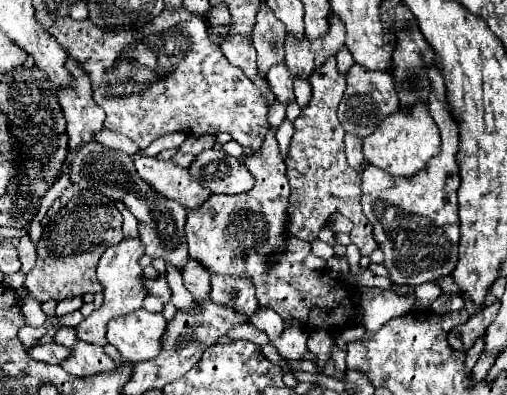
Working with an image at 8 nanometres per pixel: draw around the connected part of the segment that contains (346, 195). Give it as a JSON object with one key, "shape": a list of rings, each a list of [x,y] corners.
{"shape":[[[329,59],[329,63],[325,63],[321,71],[313,73],[313,79],[309,81],[313,87],[313,97],[295,121],[295,135],[291,139],[289,157],[285,161],[291,185],[289,235],[295,235],[303,241],[311,241],[327,223],[329,215],[333,211],[339,211],[341,215],[353,221],[351,241],[359,247],[363,257],[369,257],[377,249],[377,241],[373,237],[371,223],[361,211],[361,177],[349,167],[345,159],[345,131],[337,119],[337,105],[345,91],[345,75],[337,71],[335,59]]]}

